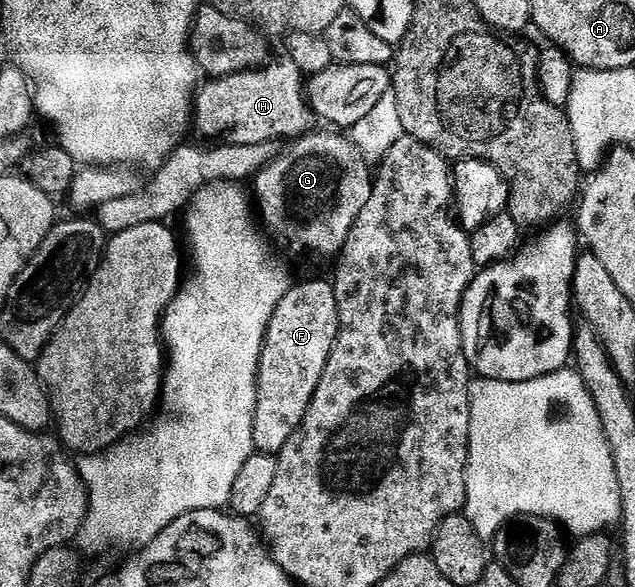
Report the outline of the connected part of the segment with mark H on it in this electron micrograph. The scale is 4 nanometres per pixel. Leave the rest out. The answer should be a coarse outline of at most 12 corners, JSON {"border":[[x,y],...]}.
{"border":[[288,59],[215,78],[195,126],[225,144],[315,128],[304,74]]}

